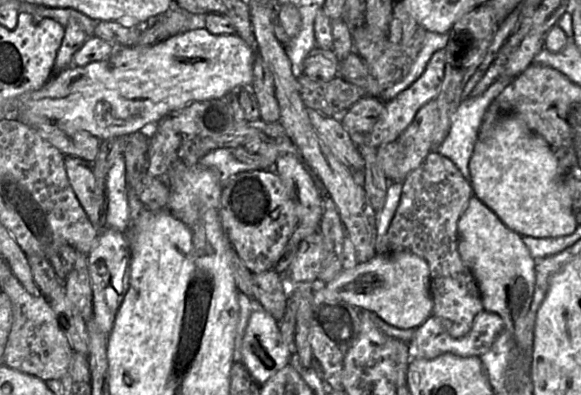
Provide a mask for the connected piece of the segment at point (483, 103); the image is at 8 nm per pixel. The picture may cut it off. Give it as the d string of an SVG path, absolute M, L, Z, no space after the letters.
M501 75L483 94L462 100L452 117L446 139L436 150L451 160L468 181L470 181L469 162L486 112L495 98L514 79Z

